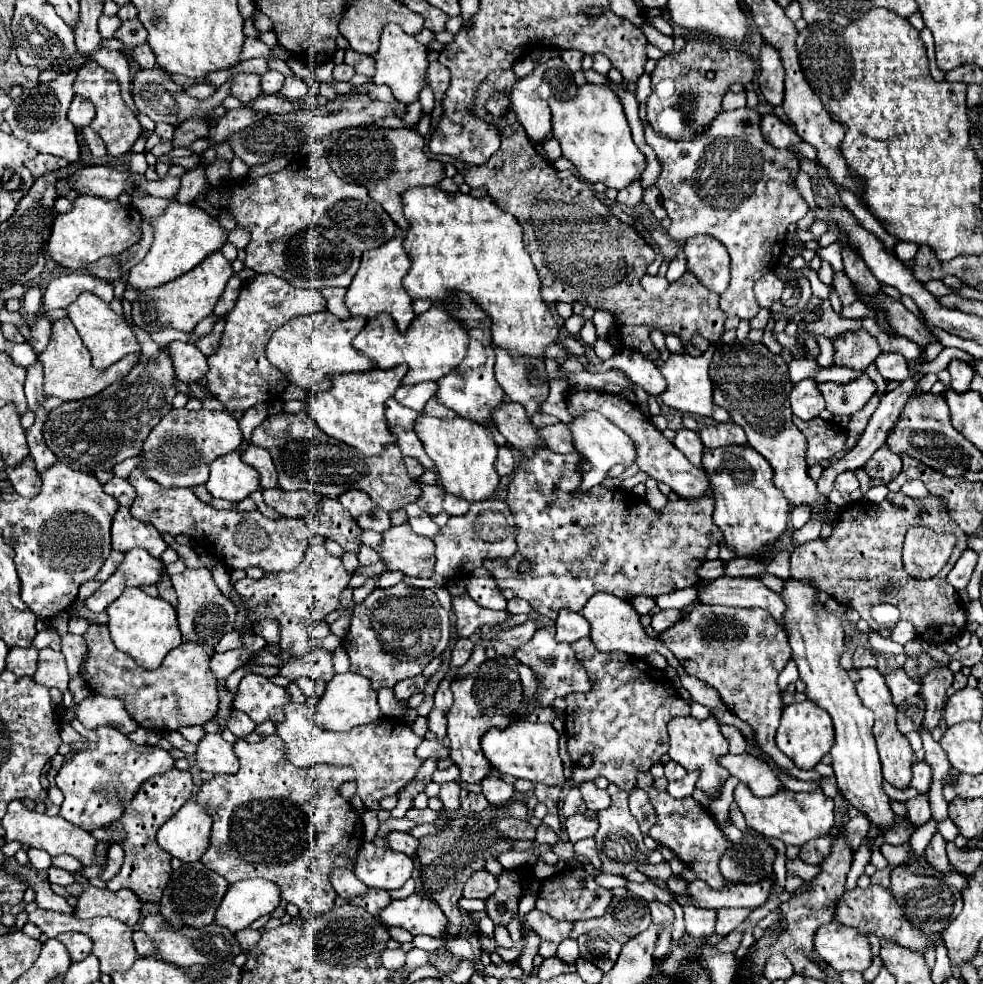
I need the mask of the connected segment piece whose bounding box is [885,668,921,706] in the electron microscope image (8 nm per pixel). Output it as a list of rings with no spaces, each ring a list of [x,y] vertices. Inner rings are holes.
[[[893,670],[891,674],[887,674],[885,676],[885,682],[887,682],[887,686],[889,686],[889,692],[891,692],[891,696],[893,696],[893,704],[895,706],[899,706],[907,696],[913,696],[913,694],[917,694],[919,692],[919,688],[921,688],[921,684],[917,684],[917,682],[913,682],[907,674],[905,674],[905,670]]]

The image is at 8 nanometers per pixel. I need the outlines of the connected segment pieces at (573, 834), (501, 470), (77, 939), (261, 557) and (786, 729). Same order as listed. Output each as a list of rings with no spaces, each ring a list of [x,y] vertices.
[[[587,810],[585,814],[577,814],[565,820],[565,832],[571,842],[577,842],[581,838],[593,838],[599,828],[597,822],[597,812]]]
[[[499,446],[499,456],[495,462],[495,468],[497,468],[497,474],[501,478],[511,476],[515,472],[515,456],[513,456],[509,446]]]
[[[65,932],[65,934],[59,934],[57,940],[59,940],[61,944],[65,944],[65,948],[69,950],[71,962],[79,962],[79,960],[83,960],[87,954],[91,954],[93,942],[89,940],[89,936],[81,934],[81,932]]]
[[[139,466],[131,472],[129,482],[137,490],[137,498],[129,508],[133,518],[153,524],[161,534],[189,536],[201,550],[221,560],[229,570],[249,566],[257,566],[265,572],[293,570],[301,562],[305,550],[311,546],[311,532],[303,520],[273,520],[263,516],[259,510],[217,510],[211,504],[201,502],[187,488],[161,488],[157,482],[145,478]]]
[[[805,700],[801,704],[789,704],[783,710],[781,724],[775,734],[775,742],[779,750],[793,760],[793,764],[801,770],[813,770],[825,754],[829,754],[831,746],[835,744],[835,732],[833,724],[829,720],[829,714],[821,712],[811,700]]]

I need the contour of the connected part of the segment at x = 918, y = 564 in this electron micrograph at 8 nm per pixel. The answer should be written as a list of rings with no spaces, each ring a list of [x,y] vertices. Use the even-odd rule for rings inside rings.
[[[913,526],[905,536],[903,566],[917,580],[933,578],[947,564],[955,544],[957,538],[951,532],[935,532],[929,526]]]

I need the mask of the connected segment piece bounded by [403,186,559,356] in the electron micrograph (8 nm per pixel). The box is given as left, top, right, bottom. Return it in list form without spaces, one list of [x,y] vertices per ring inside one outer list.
[[[437,186],[409,188],[403,194],[403,208],[405,218],[411,222],[411,228],[405,236],[405,248],[413,260],[403,286],[411,298],[457,308],[457,294],[471,296],[493,318],[493,342],[513,352],[513,356],[533,356],[535,352],[543,352],[547,346],[557,342],[559,326],[541,298],[541,280],[535,272],[531,256],[523,246],[523,230],[511,214],[497,208],[489,196],[473,198],[461,192],[447,194]]]

